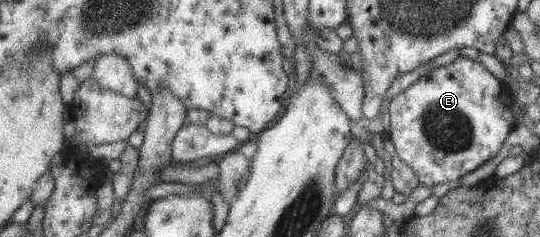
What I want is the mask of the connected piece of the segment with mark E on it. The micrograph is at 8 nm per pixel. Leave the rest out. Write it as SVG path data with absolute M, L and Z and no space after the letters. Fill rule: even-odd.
M462 56L447 66L430 69L388 101L390 125L385 137L393 142L394 156L412 168L420 185L432 187L449 180L457 181L493 158L507 134L516 126L515 102L510 100L508 90L508 86L487 72L479 62Z

